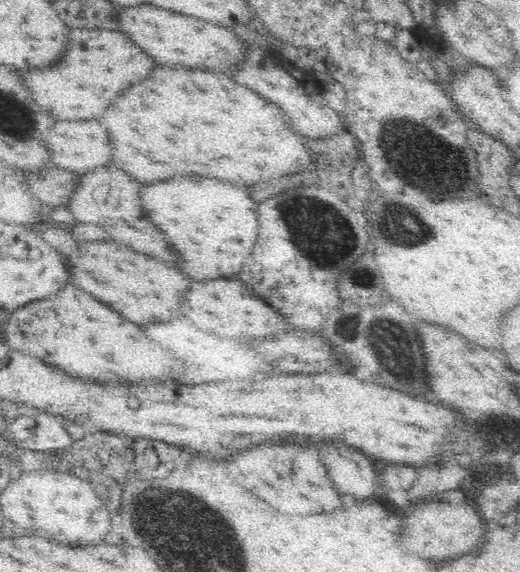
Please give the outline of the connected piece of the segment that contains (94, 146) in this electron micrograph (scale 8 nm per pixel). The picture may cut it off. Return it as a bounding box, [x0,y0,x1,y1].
[44,120,112,172]

